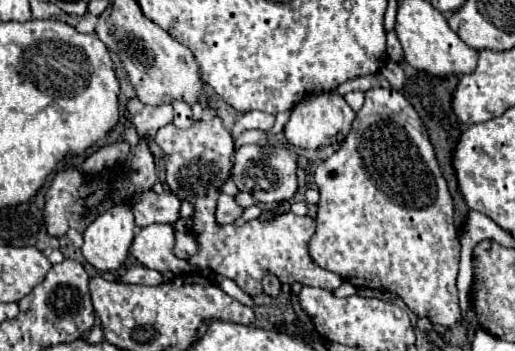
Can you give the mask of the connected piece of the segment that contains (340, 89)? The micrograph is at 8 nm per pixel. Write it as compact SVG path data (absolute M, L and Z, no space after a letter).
M369 74L369 76L363 76L363 78L349 80L349 82L341 84L341 86L337 86L333 92L345 96L347 92L353 92L353 90L363 90L363 92L367 92L367 90L377 88L377 86L383 86L383 88L391 88L391 90L393 90L393 86L387 82L387 78L385 78L383 74Z

